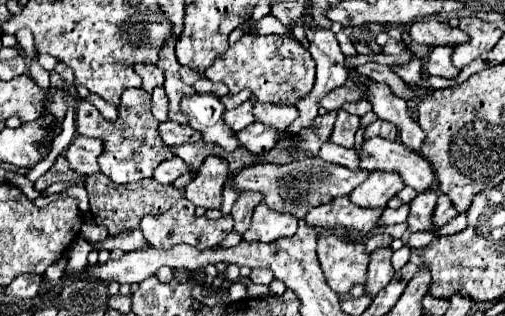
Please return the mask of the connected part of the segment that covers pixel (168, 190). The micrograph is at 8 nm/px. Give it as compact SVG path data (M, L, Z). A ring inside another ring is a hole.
M100 172L88 176L86 190L88 190L88 200L90 200L90 212L96 220L96 224L106 226L110 236L118 236L118 234L122 234L124 230L130 230L130 228L138 228L144 214L166 212L168 208L172 208L172 204L176 200L180 200L184 196L184 190L178 190L170 184L158 184L152 178L122 186L122 184L108 180L108 176L104 176Z

